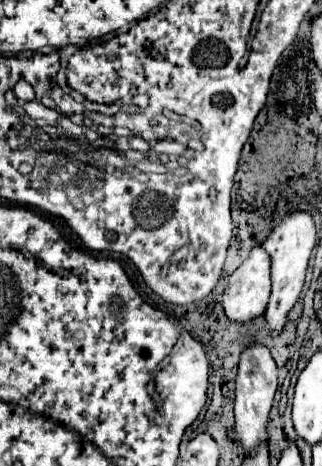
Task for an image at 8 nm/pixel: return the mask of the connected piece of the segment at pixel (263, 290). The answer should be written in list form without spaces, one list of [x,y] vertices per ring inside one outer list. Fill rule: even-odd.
[[[257,244],[257,246],[253,246],[249,258],[229,276],[227,290],[223,292],[223,308],[225,308],[227,318],[247,322],[247,320],[251,320],[255,316],[261,316],[265,312],[265,308],[267,308],[269,294],[271,294],[269,254],[265,252],[265,248],[261,244]]]

